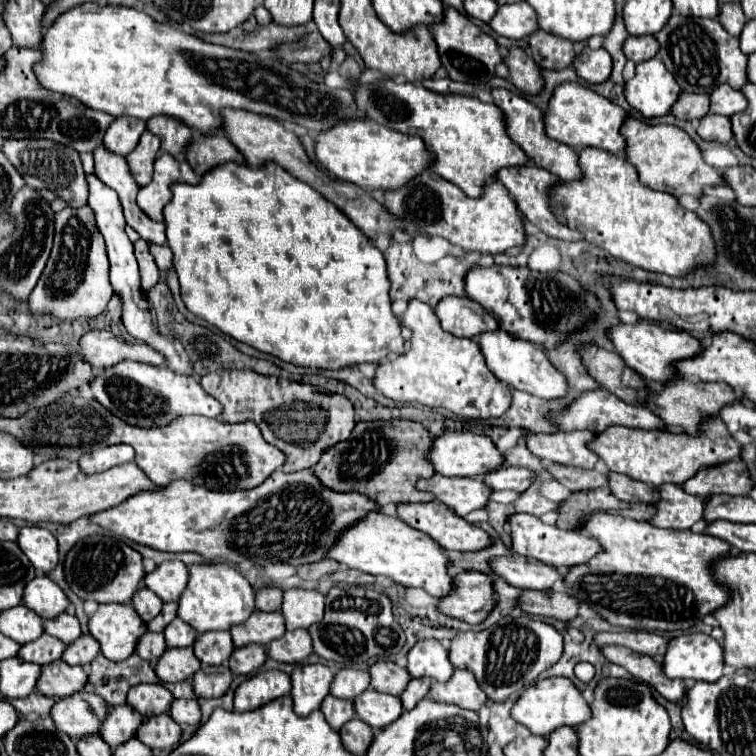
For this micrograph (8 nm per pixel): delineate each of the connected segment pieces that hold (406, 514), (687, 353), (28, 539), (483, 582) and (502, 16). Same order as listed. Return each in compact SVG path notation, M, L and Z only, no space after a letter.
M439 501L397 505L397 517L401 521L405 521L409 527L415 527L415 529L427 533L429 537L433 537L433 541L437 541L447 551L479 551L491 543L489 535L483 529L469 525L463 517L457 517L451 509L447 509L447 505L443 505Z
M639 319L635 325L617 323L617 325L607 329L607 337L613 343L615 351L625 359L625 363L649 383L669 381L671 377L675 377L675 371L673 371L671 363L679 361L679 359L693 357L701 349L701 345L695 337L677 329L675 325L655 323L655 321L647 321L647 319Z
M23 527L17 539L21 551L29 557L35 569L45 575L51 573L59 563L59 545L57 539L41 527Z
M463 571L453 577L453 593L439 599L437 609L465 623L481 623L493 607L493 587L489 575Z
M527 1L501 5L497 15L489 21L489 25L495 33L509 39L527 39L539 29L537 13L533 13L533 7Z

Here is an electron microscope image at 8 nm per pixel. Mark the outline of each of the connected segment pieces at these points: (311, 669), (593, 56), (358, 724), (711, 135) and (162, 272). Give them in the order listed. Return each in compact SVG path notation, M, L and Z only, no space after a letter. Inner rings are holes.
M301 665L291 673L293 681L293 703L295 713L305 717L321 707L321 701L329 695L329 687L333 683L333 673L327 665Z
M585 47L585 49L577 55L577 59L573 61L573 65L575 65L577 75L583 77L587 83L605 83L605 81L611 77L611 55L609 55L605 49L593 51L593 49Z
M353 719L353 721L349 721L347 725L341 727L339 735L341 735L341 741L343 741L343 745L349 753L365 755L369 745L373 743L375 733L367 723L363 723L359 719Z
M705 115L697 127L697 133L705 141L717 141L717 143L729 143L733 139L733 131L729 125L729 117L723 115Z
M149 245L149 251L151 251L151 255L159 267L159 281L167 283L167 273L169 273L169 269L173 269L171 249L163 247L163 245Z

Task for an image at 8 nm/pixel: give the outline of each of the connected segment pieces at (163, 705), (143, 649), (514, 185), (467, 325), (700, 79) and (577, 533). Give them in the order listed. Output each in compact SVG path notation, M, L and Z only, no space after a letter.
M135 685L127 693L127 703L143 717L169 713L169 705L173 705L173 699L173 693L169 693L169 689L165 689L163 685Z
M145 633L141 639L139 639L139 643L137 643L137 655L139 657L143 657L145 661L149 661L149 663L157 663L157 659L161 657L161 653L167 649L167 645L165 645L165 637L163 637L163 633Z
M527 163L527 165L519 165L519 167L499 169L495 177L497 177L497 181L501 181L501 183L507 187L507 191L509 191L509 195L513 197L513 201L517 203L519 211L521 211L523 215L527 215L527 219L529 219L531 223L535 223L545 235L555 237L555 239L561 239L561 237L563 237L563 241L577 241L577 239L581 239L581 233L579 233L579 231L573 231L573 229L561 225L561 223L555 219L553 211L549 209L549 203L547 203L549 189L559 181L553 173L549 173L549 171L543 169L543 167L537 167L537 165Z
M443 297L435 307L435 315L441 327L457 337L477 337L483 331L497 329L497 321L469 297Z
M673 11L669 23L655 35L661 43L657 57L665 63L669 73L687 93L711 93L717 85L729 83L733 89L741 89L747 83L747 55L739 49L739 39L729 35L717 19L685 17Z
M515 513L509 515L507 519L509 525L509 535L511 535L511 551L523 557L533 557L537 561L543 561L547 565L553 565L557 569L567 569L571 565L587 563L595 553L601 551L601 545L585 535L581 529L559 529L555 525L543 523L539 517L525 515L525 513Z

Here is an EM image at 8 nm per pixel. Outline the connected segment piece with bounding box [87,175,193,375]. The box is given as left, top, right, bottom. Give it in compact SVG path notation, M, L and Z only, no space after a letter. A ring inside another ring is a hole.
M87 175L87 183L89 183L89 207L93 209L97 227L101 231L101 235L105 237L105 243L107 243L107 255L109 255L109 261L111 261L111 285L113 285L115 293L121 295L123 323L125 323L127 331L133 337L137 337L137 339L145 341L147 345L151 345L153 349L157 349L159 353L163 353L173 371L177 371L181 375L193 375L191 361L189 361L183 345L175 337L163 337L151 323L147 301L145 301L145 295L143 295L141 285L139 285L139 269L137 269L137 261L135 261L135 255L133 255L133 243L125 235L125 219L123 219L123 211L121 211L117 193L113 193L113 189L109 189L95 175Z

